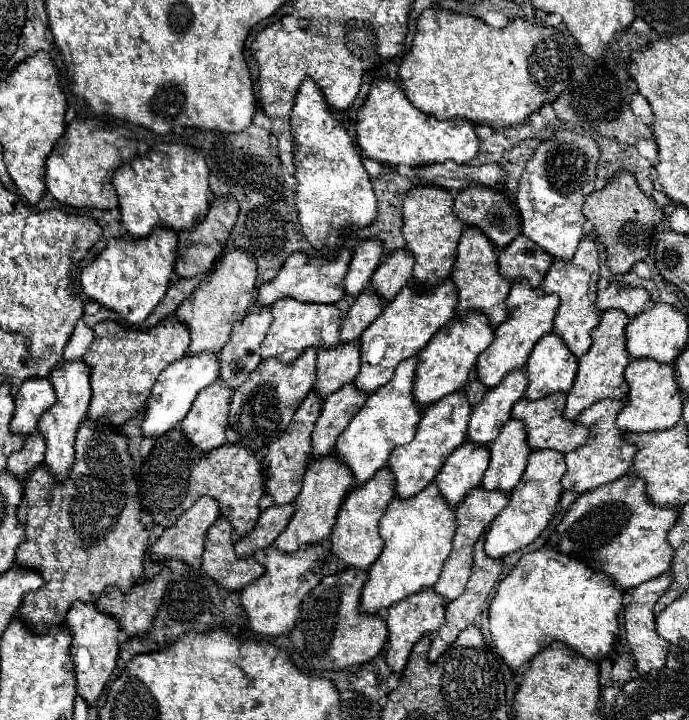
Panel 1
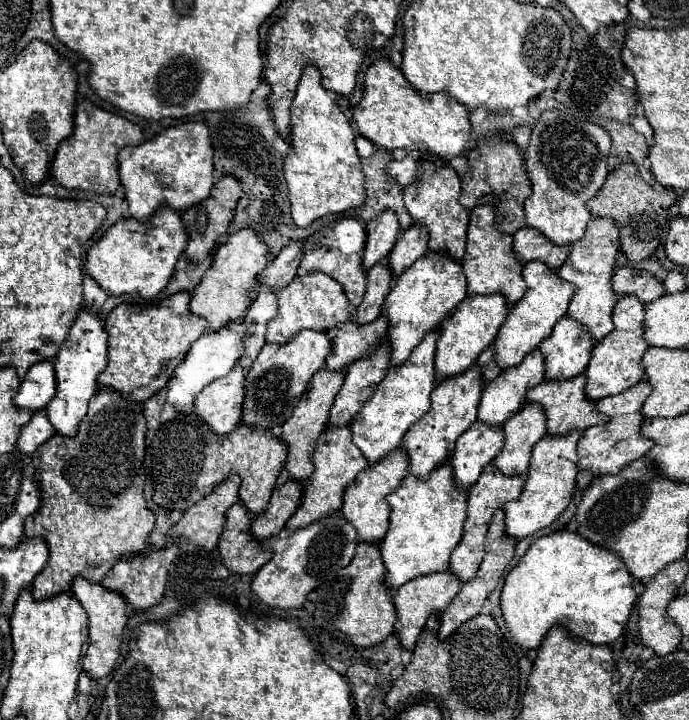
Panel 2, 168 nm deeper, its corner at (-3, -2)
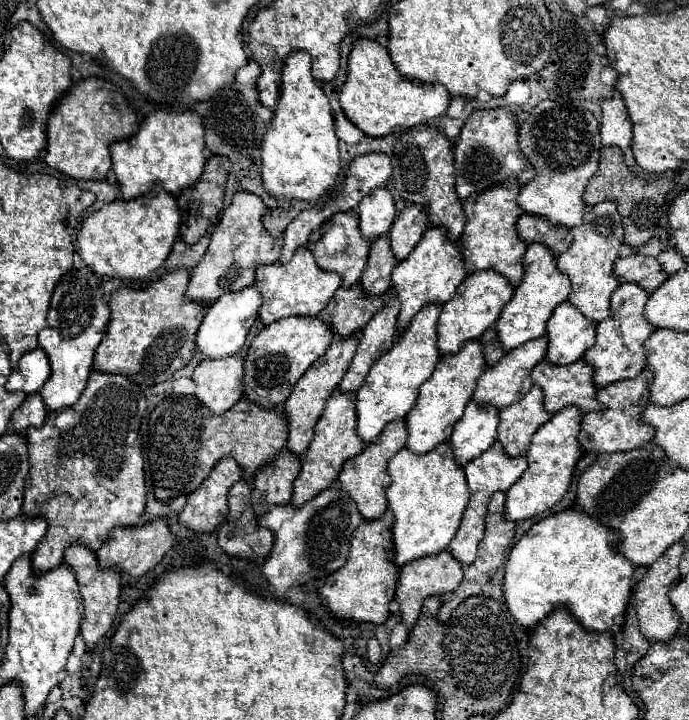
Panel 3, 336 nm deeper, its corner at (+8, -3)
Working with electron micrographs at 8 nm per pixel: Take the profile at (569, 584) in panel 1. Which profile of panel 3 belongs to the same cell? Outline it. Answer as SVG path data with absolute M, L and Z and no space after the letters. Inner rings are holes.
M572 509L554 513L534 523L530 531L512 547L510 557L506 561L502 593L512 619L520 627L524 627L524 631L532 631L540 619L564 607L576 617L576 621L586 631L600 631L600 633L608 631L614 625L614 619L626 611L632 589L632 573L634 573L634 565L622 553L618 553L614 545L616 539L618 539L616 533L612 535L608 527Z

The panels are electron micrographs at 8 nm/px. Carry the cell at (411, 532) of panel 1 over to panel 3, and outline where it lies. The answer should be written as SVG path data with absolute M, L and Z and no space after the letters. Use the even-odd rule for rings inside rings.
M442 443L426 455L414 455L404 447L388 463L388 475L392 481L386 487L386 499L388 509L394 515L390 529L392 547L388 549L390 561L396 563L396 567L402 567L410 561L446 551L468 505L466 475L462 467L454 463L450 445Z

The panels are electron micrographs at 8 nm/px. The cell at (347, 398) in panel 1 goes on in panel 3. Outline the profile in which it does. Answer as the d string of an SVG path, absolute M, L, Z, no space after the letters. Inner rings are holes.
M390 295L384 309L378 311L372 317L372 321L364 327L364 331L360 333L356 355L354 355L344 379L338 385L340 391L356 393L362 387L370 367L394 345L394 331L396 331L398 311L400 311L400 305Z

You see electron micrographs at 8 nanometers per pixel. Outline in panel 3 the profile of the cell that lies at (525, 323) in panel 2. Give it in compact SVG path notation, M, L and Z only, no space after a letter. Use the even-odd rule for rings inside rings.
M532 243L528 245L526 253L524 253L524 277L520 287L514 291L512 299L508 301L508 305L504 305L500 319L496 321L496 335L500 339L502 351L508 353L516 347L520 347L526 341L538 339L546 333L546 321L552 315L552 311L558 307L558 303L568 299L570 293L570 281L568 277L564 277L558 269L556 269L556 261L550 249L546 249L540 243Z

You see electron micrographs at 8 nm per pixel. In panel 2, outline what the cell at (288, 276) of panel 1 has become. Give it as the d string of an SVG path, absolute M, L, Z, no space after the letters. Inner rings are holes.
M305 242L305 256L297 270L299 276L311 270L323 270L331 278L335 278L341 286L345 286L345 294L353 306L359 306L367 286L367 272L363 270L363 256L353 254L345 256L331 248L319 248L319 244Z

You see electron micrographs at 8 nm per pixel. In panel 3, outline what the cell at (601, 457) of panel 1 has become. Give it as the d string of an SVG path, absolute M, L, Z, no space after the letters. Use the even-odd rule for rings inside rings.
M644 369L638 377L612 383L604 389L598 389L598 401L606 403L608 409L586 413L582 417L582 429L578 443L582 451L590 453L624 453L638 447L644 447L654 437L654 427L640 423L640 413L646 409L648 397L648 371Z

